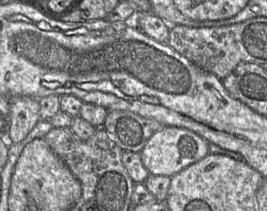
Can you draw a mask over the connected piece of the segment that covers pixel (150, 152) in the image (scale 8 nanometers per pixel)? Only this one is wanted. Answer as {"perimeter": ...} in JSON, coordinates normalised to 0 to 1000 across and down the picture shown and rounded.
{"perimeter":[[[614,597],[551,668],[524,730],[566,829],[648,839],[772,744],[787,725],[783,682],[719,616]]]}

